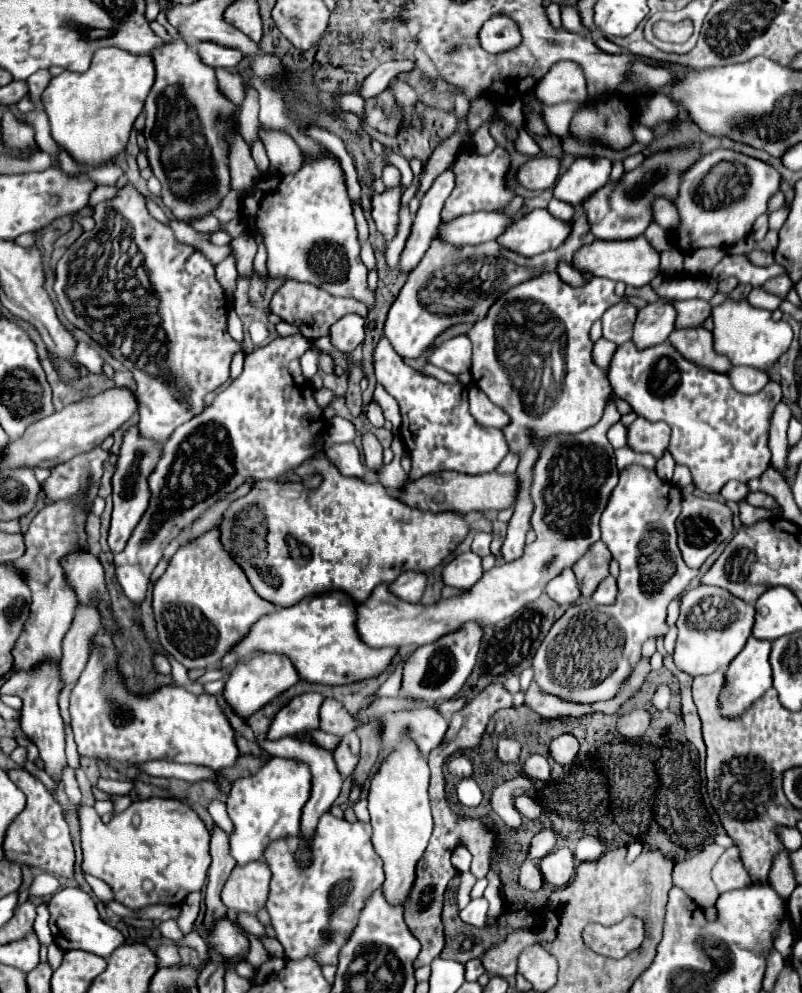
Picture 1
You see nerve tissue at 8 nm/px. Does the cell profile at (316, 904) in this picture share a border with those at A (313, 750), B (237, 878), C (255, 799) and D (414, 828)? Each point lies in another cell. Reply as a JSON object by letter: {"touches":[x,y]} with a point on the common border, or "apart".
{"A":{"touches":[317,824]},"B":{"touches":[269,882]},"C":{"touches":[277,840]},"D":{"touches":[377,855]}}

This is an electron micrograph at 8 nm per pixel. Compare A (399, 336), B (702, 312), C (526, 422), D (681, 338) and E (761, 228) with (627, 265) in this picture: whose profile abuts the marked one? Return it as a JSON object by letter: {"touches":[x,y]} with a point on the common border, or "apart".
{"A":{"touches":[579,248]},"B":"apart","C":{"touches":[606,278]},"D":"apart","E":"apart"}

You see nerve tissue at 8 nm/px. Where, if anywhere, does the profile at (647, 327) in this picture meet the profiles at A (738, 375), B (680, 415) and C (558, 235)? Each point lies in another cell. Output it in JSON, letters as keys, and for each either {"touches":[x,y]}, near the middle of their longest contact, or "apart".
{"A":"apart","B":{"touches":[646,347]},"C":"apart"}

